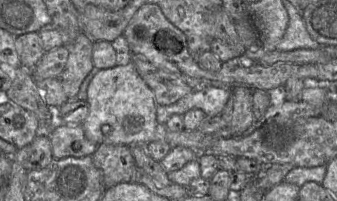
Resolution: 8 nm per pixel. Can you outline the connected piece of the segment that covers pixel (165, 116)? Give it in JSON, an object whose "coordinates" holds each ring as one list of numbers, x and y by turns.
{"coordinates":[[208,87,198,91,192,91,179,101,171,105,158,105,156,109,157,121,165,124,174,114,184,115,191,109,203,110,207,117,222,114,232,89]]}

